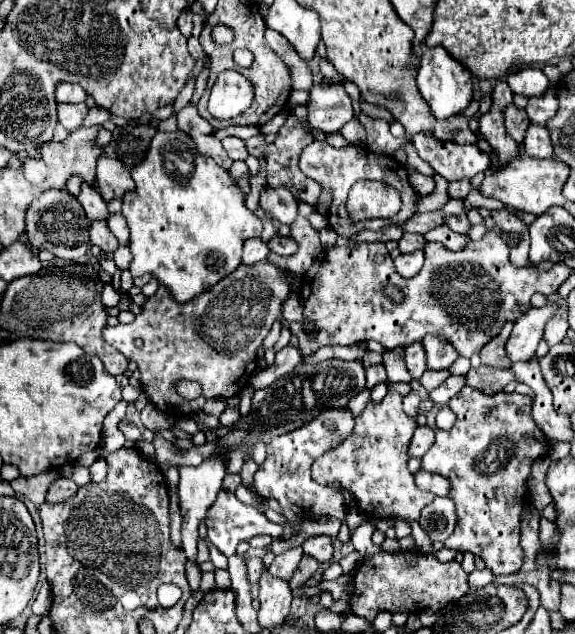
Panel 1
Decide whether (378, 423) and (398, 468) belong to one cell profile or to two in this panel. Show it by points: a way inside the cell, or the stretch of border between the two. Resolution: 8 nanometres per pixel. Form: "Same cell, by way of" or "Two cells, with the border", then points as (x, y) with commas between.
Same cell, by way of (389, 446)

